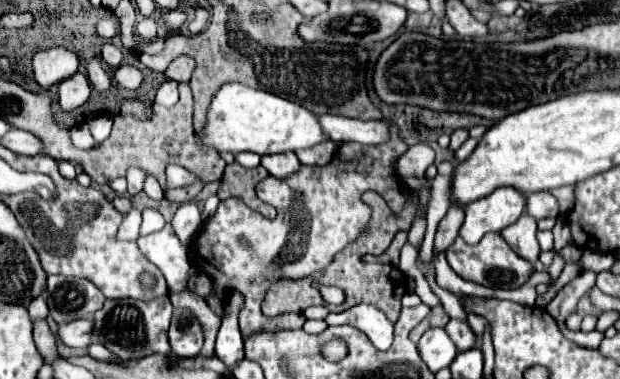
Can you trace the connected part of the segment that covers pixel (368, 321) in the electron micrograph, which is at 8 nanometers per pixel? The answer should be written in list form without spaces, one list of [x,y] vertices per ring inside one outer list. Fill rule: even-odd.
[[[354,305],[342,313],[330,313],[326,317],[328,325],[352,325],[360,329],[372,345],[376,345],[380,351],[386,351],[392,345],[394,337],[394,323],[388,321],[388,317],[376,309],[374,305]]]

